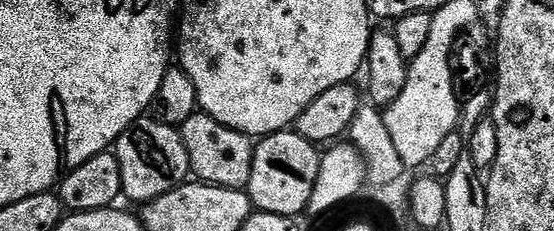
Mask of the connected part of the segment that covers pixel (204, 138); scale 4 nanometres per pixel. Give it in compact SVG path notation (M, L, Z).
M201 112L188 116L180 128L184 148L188 148L190 173L197 181L208 186L246 190L252 176L252 160L255 143L250 135L241 134L220 120L212 120L212 116Z

